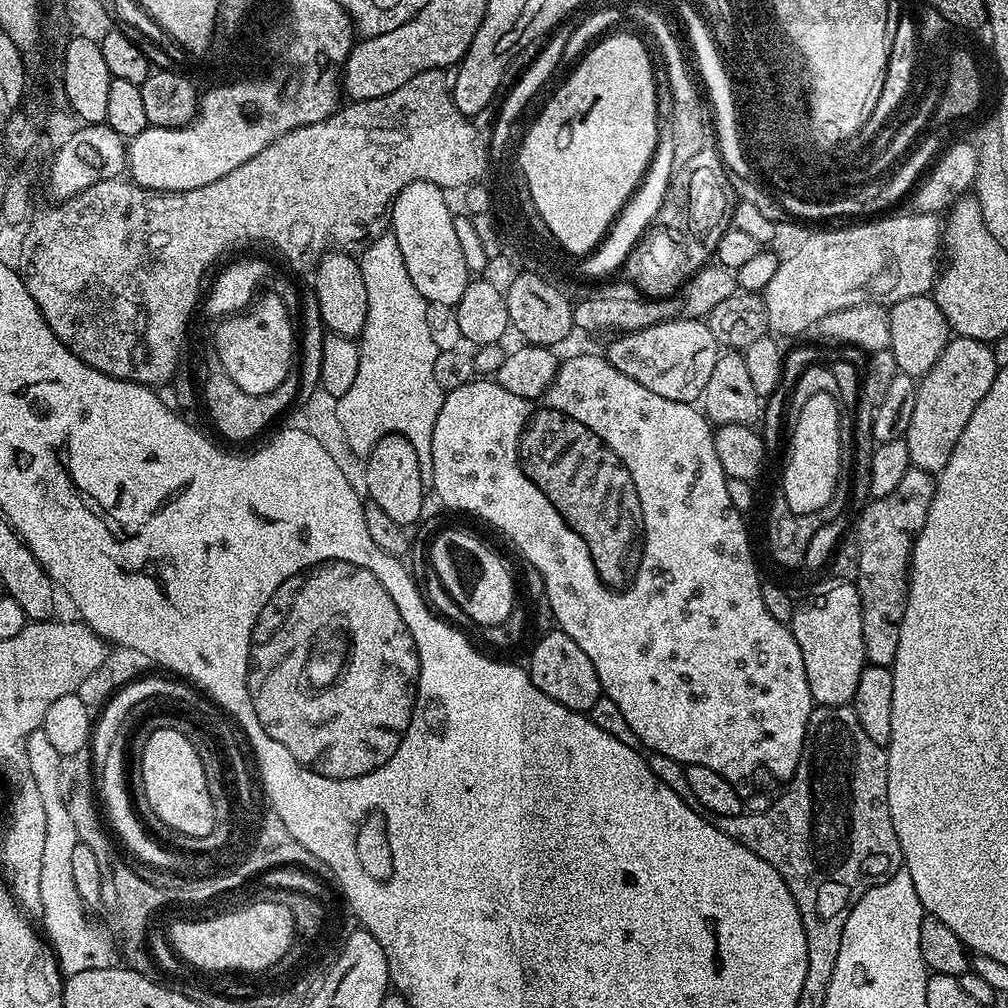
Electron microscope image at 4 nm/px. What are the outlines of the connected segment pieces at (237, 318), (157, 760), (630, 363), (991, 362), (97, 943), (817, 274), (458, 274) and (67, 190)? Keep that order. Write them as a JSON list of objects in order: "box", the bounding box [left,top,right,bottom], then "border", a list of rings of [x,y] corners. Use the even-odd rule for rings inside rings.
[{"box":[214,291,294,394],"border":[[[265,291],[257,295],[244,311],[226,316],[215,326],[214,353],[222,362],[226,374],[230,374],[230,378],[246,394],[268,394],[294,368],[294,321],[286,306],[282,306],[282,298],[278,298],[278,294]]]},{"box":[138,729,218,840],"border":[[[158,729],[150,735],[138,752],[138,757],[141,789],[149,798],[154,814],[178,834],[190,835],[195,840],[211,834],[218,817],[214,814],[202,761],[194,746],[190,746],[190,739],[174,729]]]},{"box":[606,320,718,404],"border":[[[663,320],[637,332],[617,335],[613,340],[616,341],[606,351],[606,358],[618,366],[622,374],[630,374],[634,382],[642,382],[646,390],[654,390],[654,394],[662,394],[662,398],[683,404],[699,401],[703,397],[718,357],[716,339],[704,320]]]},{"box":[903,336,998,474],"border":[[[956,336],[949,339],[946,350],[938,354],[938,362],[930,366],[926,375],[919,377],[916,386],[916,397],[914,398],[914,415],[910,417],[908,432],[903,437],[906,446],[909,447],[909,458],[911,467],[921,468],[924,472],[938,474],[950,462],[950,454],[954,446],[958,446],[958,438],[962,438],[962,430],[966,430],[966,422],[970,422],[970,414],[986,398],[986,390],[994,382],[998,365],[991,347],[985,341]]]},{"box":[24,730,121,977],"border":[[[43,730],[31,732],[24,744],[24,752],[28,756],[27,771],[31,772],[34,782],[40,791],[48,794],[44,797],[46,806],[46,846],[42,849],[42,874],[38,881],[38,890],[42,893],[39,913],[44,916],[46,939],[52,945],[56,961],[60,963],[61,973],[65,977],[82,974],[82,970],[106,970],[117,967],[121,963],[121,953],[113,933],[99,928],[88,921],[86,907],[74,886],[72,853],[74,846],[80,843],[78,830],[74,826],[74,818],[70,818],[65,797],[51,796],[60,788],[60,764],[62,758],[58,750],[46,738]]]},{"box":[762,210,942,337],"border":[[[908,210],[905,216],[883,216],[869,219],[872,220],[869,224],[826,230],[823,236],[808,240],[800,252],[780,268],[780,272],[774,273],[762,293],[768,326],[773,333],[781,337],[796,336],[807,328],[808,331],[815,329],[816,323],[834,310],[863,304],[891,306],[902,298],[927,296],[933,291],[942,260],[941,221],[933,213],[915,210]]]},{"box":[390,182,470,306],"border":[[[410,182],[390,205],[390,235],[398,238],[398,250],[402,250],[410,282],[418,286],[418,294],[432,306],[455,306],[470,279],[458,233],[454,231],[454,212],[448,209],[444,196],[445,189],[434,186],[434,182]]]},{"box":[48,123,127,202],"border":[[[107,123],[84,124],[77,132],[70,133],[52,156],[52,165],[48,168],[48,192],[53,196],[51,199],[56,202],[69,200],[98,182],[123,177],[127,162],[125,137],[118,135]]]}]

